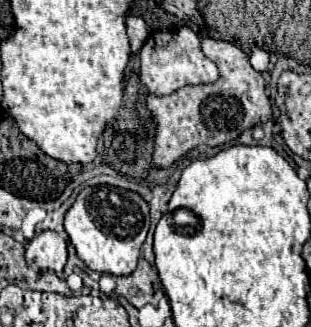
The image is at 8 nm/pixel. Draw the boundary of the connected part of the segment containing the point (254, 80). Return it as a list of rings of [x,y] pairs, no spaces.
[[[202,38],[202,42],[206,58],[220,68],[218,82],[184,86],[170,96],[146,96],[146,104],[154,116],[154,122],[158,124],[158,134],[154,140],[154,166],[172,166],[180,156],[188,154],[200,144],[230,144],[244,130],[264,124],[272,116],[264,76],[250,66],[248,56],[238,46],[224,40]]]

